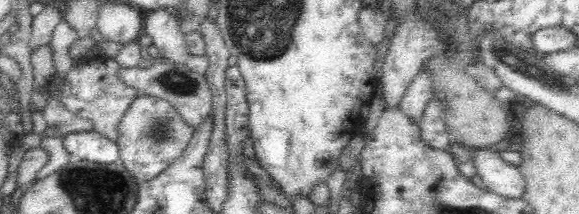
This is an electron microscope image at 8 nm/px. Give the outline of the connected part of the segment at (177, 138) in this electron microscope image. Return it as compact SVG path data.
M139 93L117 122L116 142L121 163L137 181L153 179L183 155L193 134L193 126L187 123L169 100Z

